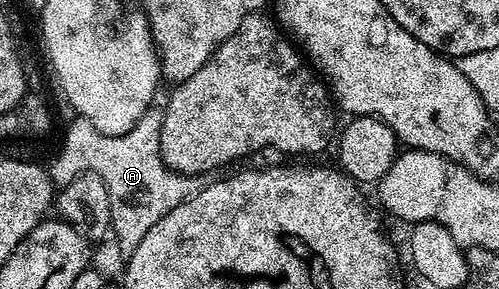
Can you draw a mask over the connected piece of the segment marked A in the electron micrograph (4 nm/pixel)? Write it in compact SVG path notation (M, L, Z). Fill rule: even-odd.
M152 108L136 122L135 127L127 134L109 136L102 134L97 128L83 126L66 127L71 133L71 146L75 146L75 154L67 150L63 162L52 161L49 166L51 181L56 187L69 185L77 176L96 174L105 180L105 188L109 192L111 205L111 234L119 241L119 250L123 256L129 256L141 244L145 232L157 224L177 204L192 198L202 190L205 182L202 177L190 174L178 174L163 163L161 156L161 126L164 111Z

